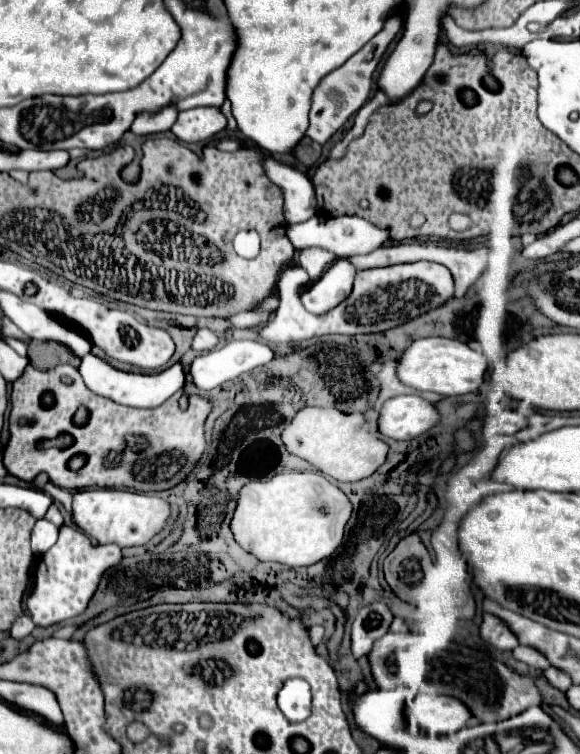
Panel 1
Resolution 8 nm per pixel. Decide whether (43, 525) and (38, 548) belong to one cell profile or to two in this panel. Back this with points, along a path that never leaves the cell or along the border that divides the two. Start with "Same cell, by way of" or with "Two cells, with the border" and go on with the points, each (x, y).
Same cell, by way of (42, 537)

